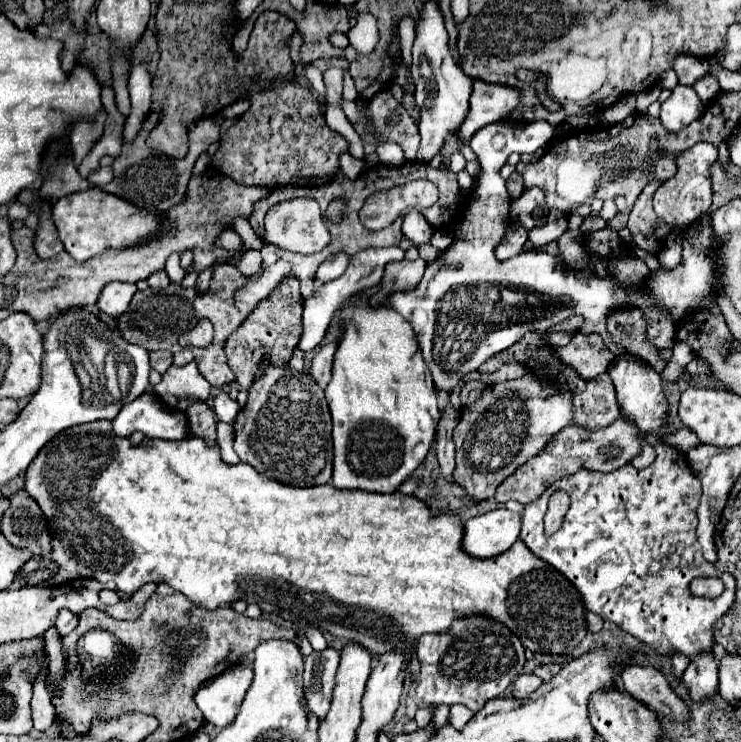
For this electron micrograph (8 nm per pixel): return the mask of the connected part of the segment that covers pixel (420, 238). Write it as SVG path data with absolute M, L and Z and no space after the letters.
M412 210L406 214L402 222L402 232L404 232L404 238L408 238L418 248L422 244L430 244L434 228L426 222L426 218L420 212Z

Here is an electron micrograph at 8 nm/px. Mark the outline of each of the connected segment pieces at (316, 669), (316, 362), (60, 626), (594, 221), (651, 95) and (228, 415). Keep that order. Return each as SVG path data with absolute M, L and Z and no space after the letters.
M328 648L326 652L312 652L305 657L303 690L308 710L322 722L330 708L330 698L336 682L338 652Z
M336 338L336 340L330 342L330 344L320 346L318 354L316 354L314 360L312 360L310 374L312 374L312 378L314 378L320 386L326 386L326 384L330 382L330 376L332 376L332 360L334 360L338 342L340 342L340 338Z
M60 610L58 620L56 620L56 630L60 632L60 636L70 634L76 626L78 626L78 616L72 614L70 610Z
M589 215L583 220L580 226L580 230L582 230L584 234L592 233L605 228L606 223L607 223L607 220L604 220L600 216Z
M654 86L654 88L650 88L650 90L642 92L642 94L638 94L638 112L646 112L646 108L658 98L658 94L660 94L658 86Z
M222 392L222 394L218 394L218 396L214 398L214 412L216 412L218 420L232 424L234 418L236 418L236 414L238 414L238 410L240 410L238 402L232 400L228 394Z

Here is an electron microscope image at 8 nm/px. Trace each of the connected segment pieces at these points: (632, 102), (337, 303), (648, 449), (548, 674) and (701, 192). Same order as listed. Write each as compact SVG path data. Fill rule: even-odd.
M629 99L626 103L617 102L610 106L603 113L605 125L612 126L622 123L626 117L633 114L636 110L636 99Z
M366 248L366 250L358 252L358 254L354 254L354 256L350 258L350 264L348 264L348 268L346 268L346 272L344 272L342 276L338 276L336 280L330 280L330 282L326 282L326 284L322 284L310 298L304 300L304 316L302 316L304 332L302 332L302 338L300 338L298 348L304 350L304 352L316 348L316 346L322 342L322 338L324 338L324 334L326 334L326 330L328 330L332 318L336 316L336 312L342 310L344 302L346 302L348 298L352 298L352 296L364 292L366 288L378 286L378 282L380 282L380 278L382 278L384 266L386 266L388 262L402 260L404 254L406 254L406 250L402 250L402 248Z
M642 442L642 452L632 460L632 466L634 468L644 468L644 466L650 466L654 462L656 454L654 454L654 448L650 446L650 442Z
M546 664L546 666L538 666L536 670L534 670L534 674L536 676L540 676L544 682L548 682L550 678L554 678L558 672L560 672L560 664Z
M698 142L692 148L688 148L686 152L682 152L678 156L678 172L674 178L666 180L656 192L654 192L654 212L658 218L662 218L670 228L670 236L666 238L662 250L658 252L660 262L666 268L674 268L680 262L680 252L682 252L682 234L686 230L686 226L690 226L704 210L710 208L712 204L712 164L718 158L718 150L708 144L708 142Z

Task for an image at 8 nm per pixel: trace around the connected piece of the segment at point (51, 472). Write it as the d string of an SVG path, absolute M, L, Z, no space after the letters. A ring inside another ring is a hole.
M96 420L96 422L72 426L64 430L62 434L54 436L52 442L46 444L38 452L38 456L32 460L32 464L26 470L24 488L38 502L38 506L42 508L44 516L50 522L50 528L54 534L52 558L60 566L58 574L46 584L42 584L42 588L50 588L50 586L76 580L76 578L96 578L98 582L114 582L118 590L132 594L138 590L138 586L146 582L156 582L156 584L166 582L174 590L188 596L194 604L210 608L210 610L222 604L230 604L234 600L244 600L248 604L258 604L262 612L280 614L284 620L290 620L300 630L304 630L306 626L314 626L342 640L358 642L360 646L366 646L376 656L384 652L408 654L408 672L412 674L418 674L420 670L420 662L416 658L418 638L426 632L446 632L450 630L452 622L458 618L488 616L494 622L502 622L502 626L510 628L510 632L514 632L522 640L524 648L532 652L540 652L540 654L568 654L572 640L588 632L586 606L582 606L582 598L578 598L578 592L574 590L574 586L570 586L570 582L566 582L566 578L562 578L562 574L558 574L554 566L530 554L530 550L526 550L526 544L522 540L516 540L514 550L506 550L500 556L474 558L462 550L464 526L460 522L460 516L450 510L432 514L426 502L414 496L406 496L402 492L378 494L378 492L364 492L364 490L336 490L330 484L322 484L316 488L290 488L290 486L278 484L258 474L252 466L246 466L244 462L236 466L224 464L220 458L218 446L208 448L200 438L188 438L188 440L178 440L178 442L145 438L134 448L130 438L118 438L112 434L112 424L108 420Z

